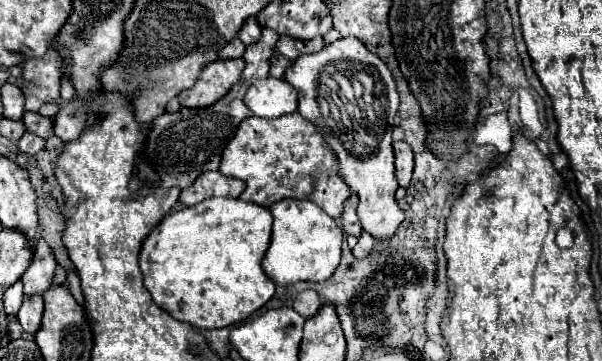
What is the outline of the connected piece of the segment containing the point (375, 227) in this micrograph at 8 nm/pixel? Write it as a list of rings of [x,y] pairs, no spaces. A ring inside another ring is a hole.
[[[340,38],[334,44],[324,46],[316,54],[300,56],[284,76],[300,94],[300,108],[298,112],[314,122],[318,132],[326,138],[328,146],[336,152],[340,162],[340,174],[350,186],[352,192],[358,194],[360,206],[358,216],[362,222],[362,230],[368,232],[376,240],[390,240],[396,228],[404,220],[404,212],[398,208],[394,192],[398,182],[394,178],[394,152],[392,152],[392,130],[394,130],[394,116],[397,115],[400,97],[388,66],[372,54],[358,38]],[[334,60],[354,60],[378,70],[382,82],[386,82],[387,98],[380,102],[378,108],[372,104],[358,104],[358,100],[346,100],[342,92],[334,90],[320,90],[320,74],[326,64]]]

